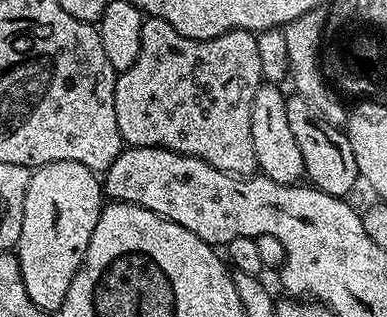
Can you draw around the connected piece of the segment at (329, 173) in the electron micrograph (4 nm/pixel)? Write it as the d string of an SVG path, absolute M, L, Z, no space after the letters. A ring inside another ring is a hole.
M296 95L286 96L287 119L291 122L291 132L295 135L295 143L299 143L299 151L303 151L303 163L308 182L316 189L322 190L332 197L344 198L356 184L360 173L355 163L355 151L351 151L349 135L344 128L332 125L307 99Z

